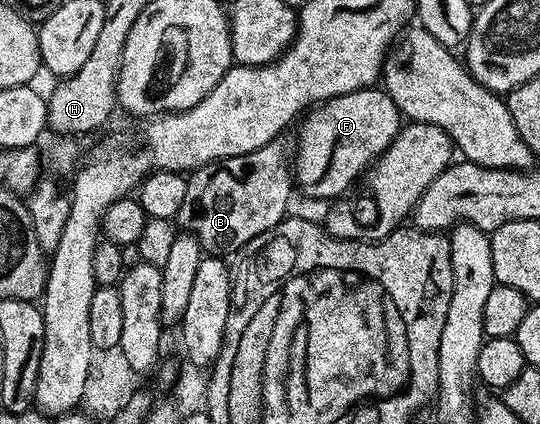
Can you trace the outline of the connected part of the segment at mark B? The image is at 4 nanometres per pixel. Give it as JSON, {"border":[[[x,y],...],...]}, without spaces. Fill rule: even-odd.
{"border":[[[279,141],[266,144],[249,154],[242,156],[230,156],[215,162],[207,162],[202,167],[191,171],[186,188],[186,200],[182,204],[178,215],[178,223],[184,230],[189,230],[201,251],[208,256],[228,256],[231,250],[243,251],[249,242],[256,239],[259,234],[265,234],[268,230],[283,221],[288,210],[288,196],[294,191],[293,181],[282,158]]]}

